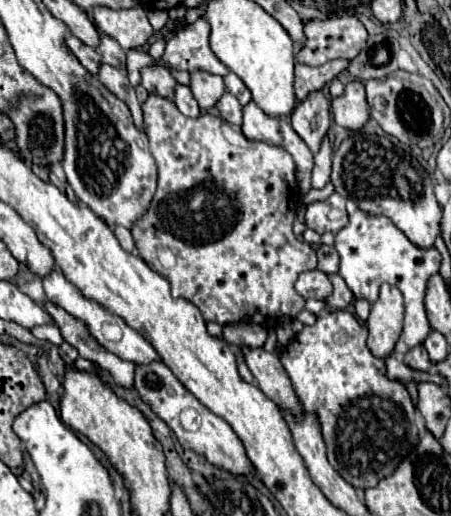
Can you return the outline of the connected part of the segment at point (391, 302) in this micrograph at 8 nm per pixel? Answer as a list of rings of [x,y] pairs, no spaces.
[[[391,285],[381,287],[379,299],[371,305],[367,329],[367,347],[375,357],[387,359],[403,329],[403,301],[399,289],[393,289]]]

